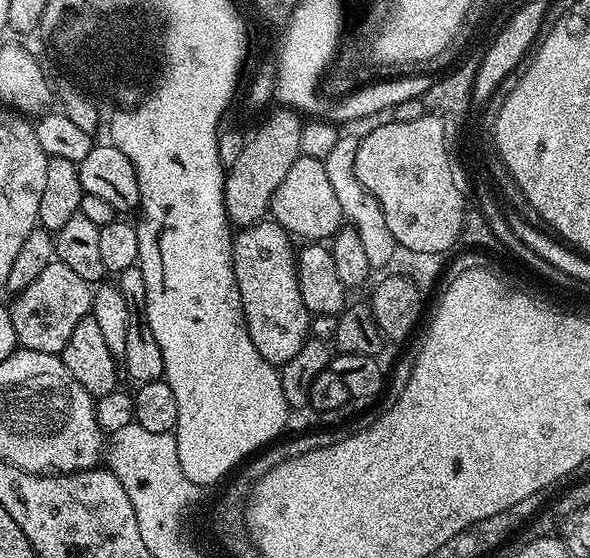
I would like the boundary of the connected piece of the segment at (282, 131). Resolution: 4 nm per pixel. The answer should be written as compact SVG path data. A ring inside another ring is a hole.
M277 108L277 111L254 132L245 138L239 160L227 167L225 175L225 212L234 227L252 226L262 221L269 214L271 196L279 184L283 184L283 176L291 172L291 164L302 157L299 136L303 118L300 113L289 108Z

